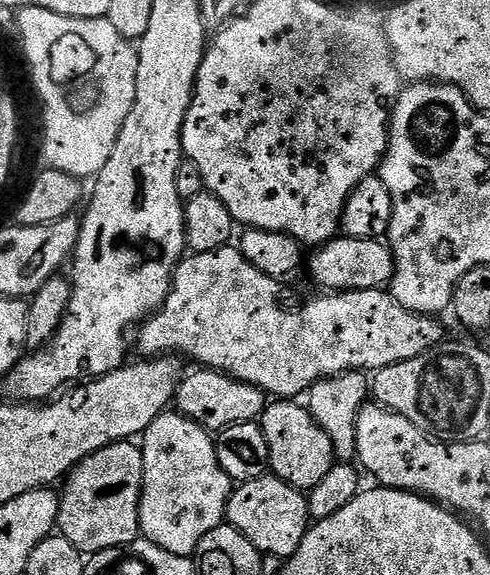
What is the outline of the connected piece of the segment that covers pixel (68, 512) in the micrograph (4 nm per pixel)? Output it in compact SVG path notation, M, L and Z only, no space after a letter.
M120 440L117 444L111 444L102 450L98 450L94 454L90 454L81 464L77 464L76 467L68 473L66 479L63 481L62 487L64 487L64 492L61 491L59 493L60 519L58 521L58 532L59 535L65 536L70 542L74 542L74 546L79 552L99 554L102 550L110 550L111 548L124 550L131 546L135 540L141 539L140 499L142 498L142 490L144 489L144 449L139 443L133 442L132 440Z

